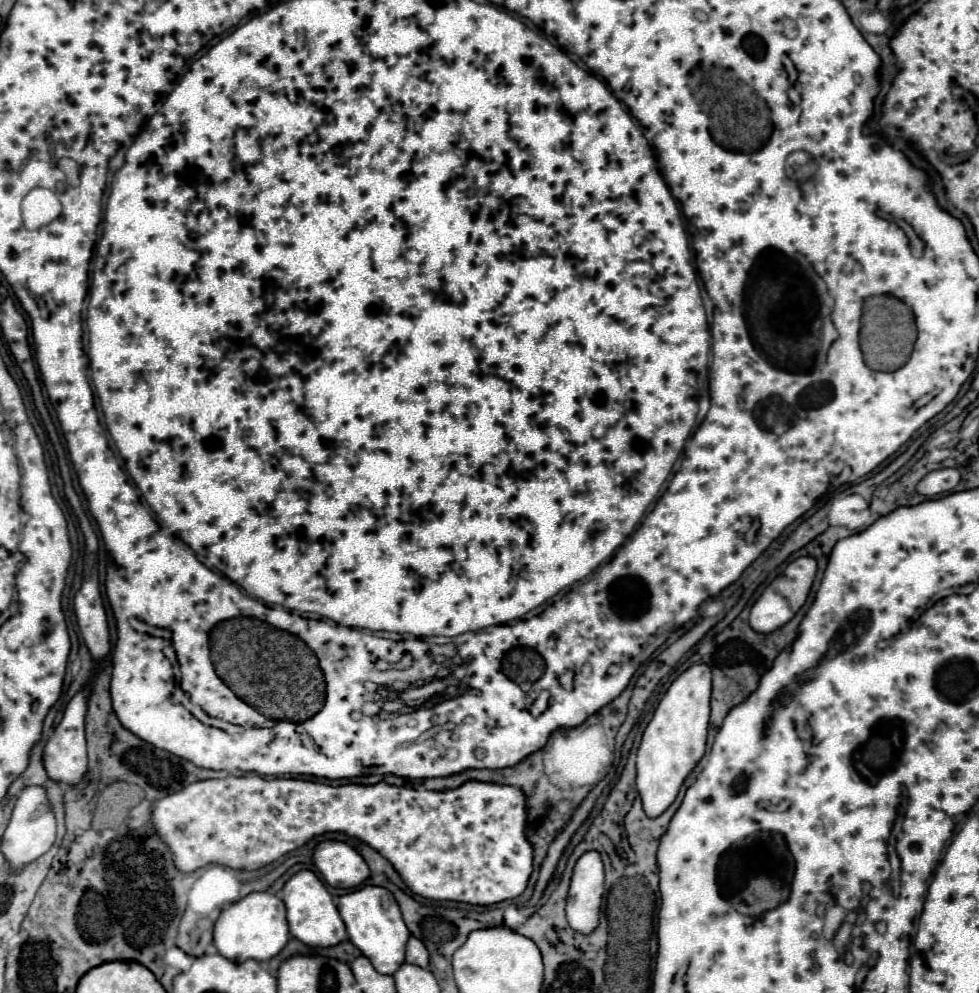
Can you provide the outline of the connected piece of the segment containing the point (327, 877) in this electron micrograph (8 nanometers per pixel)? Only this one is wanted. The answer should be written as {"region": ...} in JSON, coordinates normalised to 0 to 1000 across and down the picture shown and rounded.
{"region":[[[337,845],[325,849],[321,853],[319,865],[329,885],[339,893],[360,895],[366,893],[378,881],[376,871],[368,863],[368,859],[351,847]]]}

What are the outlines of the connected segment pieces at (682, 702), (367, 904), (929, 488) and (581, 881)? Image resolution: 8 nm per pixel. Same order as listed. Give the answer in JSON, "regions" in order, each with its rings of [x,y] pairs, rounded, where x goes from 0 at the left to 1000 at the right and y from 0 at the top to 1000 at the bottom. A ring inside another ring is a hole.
{"regions":[[[[719,668],[703,672],[682,692],[662,732],[658,734],[658,740],[652,752],[652,762],[650,762],[650,774],[652,774],[650,793],[662,823],[672,823],[686,811],[701,780],[719,760],[721,740],[723,740],[723,722],[725,722],[725,694],[727,694],[725,672]]],[[[372,891],[360,899],[353,899],[345,903],[345,917],[347,923],[353,930],[355,946],[378,966],[382,976],[392,982],[400,982],[411,970],[413,970],[413,958],[415,958],[415,948],[419,944],[419,938],[411,925],[409,913],[402,905],[402,901],[384,891]],[[396,903],[396,913],[390,911],[390,905]]],[[[964,470],[964,472],[956,472],[950,474],[940,486],[938,486],[938,496],[940,498],[958,498],[964,494],[972,494],[977,488],[981,486],[981,474],[974,470]]],[[[599,857],[586,871],[578,923],[586,938],[603,940],[611,932],[617,901],[617,869],[611,857]]]]}

